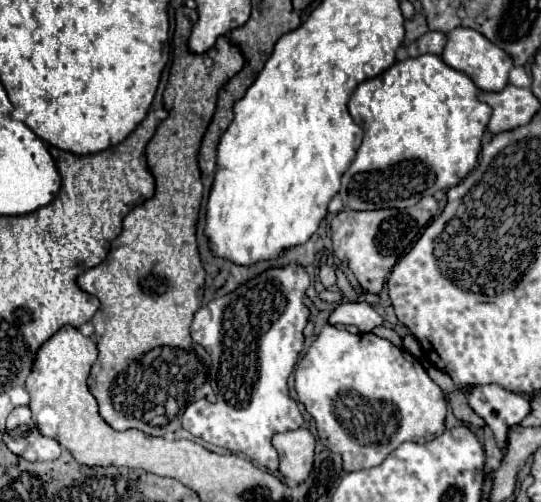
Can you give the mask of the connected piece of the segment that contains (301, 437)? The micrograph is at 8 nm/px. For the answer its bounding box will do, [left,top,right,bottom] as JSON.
[273,428,315,484]

